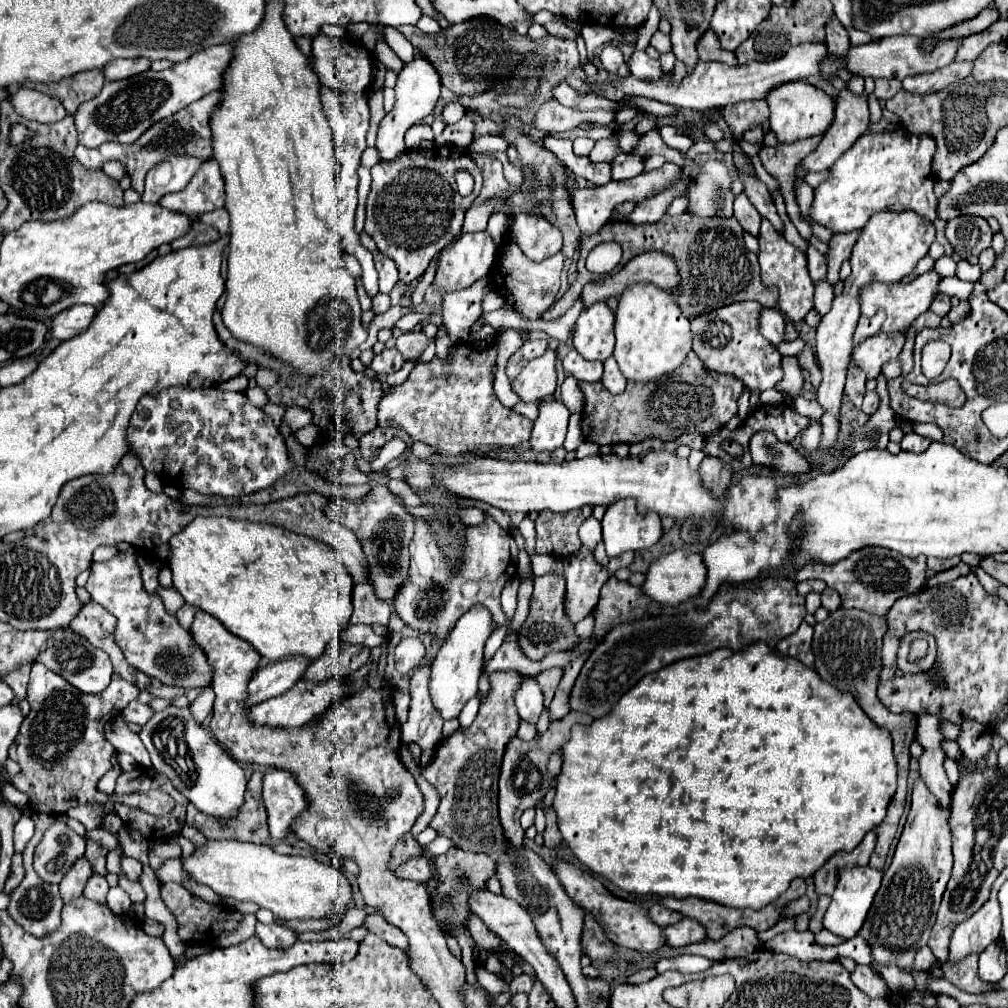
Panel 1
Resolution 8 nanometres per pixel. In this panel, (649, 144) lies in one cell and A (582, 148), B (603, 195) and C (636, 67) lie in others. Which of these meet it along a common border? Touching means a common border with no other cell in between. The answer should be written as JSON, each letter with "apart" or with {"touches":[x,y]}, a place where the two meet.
{"A":"apart","B":{"touches":[674,163]},"C":"apart"}

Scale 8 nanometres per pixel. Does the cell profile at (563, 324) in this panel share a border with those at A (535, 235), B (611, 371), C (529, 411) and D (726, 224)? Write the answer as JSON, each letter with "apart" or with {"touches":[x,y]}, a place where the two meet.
{"A":"apart","B":"apart","C":"apart","D":{"touches":[562,314]}}

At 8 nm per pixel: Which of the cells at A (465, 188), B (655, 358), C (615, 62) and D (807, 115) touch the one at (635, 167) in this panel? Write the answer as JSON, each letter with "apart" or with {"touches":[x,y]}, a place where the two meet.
{"A":"apart","B":"apart","C":"apart","D":"apart"}

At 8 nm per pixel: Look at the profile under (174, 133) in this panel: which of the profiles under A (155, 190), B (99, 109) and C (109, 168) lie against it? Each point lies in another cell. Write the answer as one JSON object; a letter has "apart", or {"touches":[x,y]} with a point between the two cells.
{"A":{"touches":[165,159]},"B":{"touches":[168,116]},"C":{"touches":[123,162]}}

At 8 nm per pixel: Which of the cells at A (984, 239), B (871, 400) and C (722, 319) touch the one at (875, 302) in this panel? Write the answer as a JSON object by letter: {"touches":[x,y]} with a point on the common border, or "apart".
{"A":"apart","B":"apart","C":"apart"}

